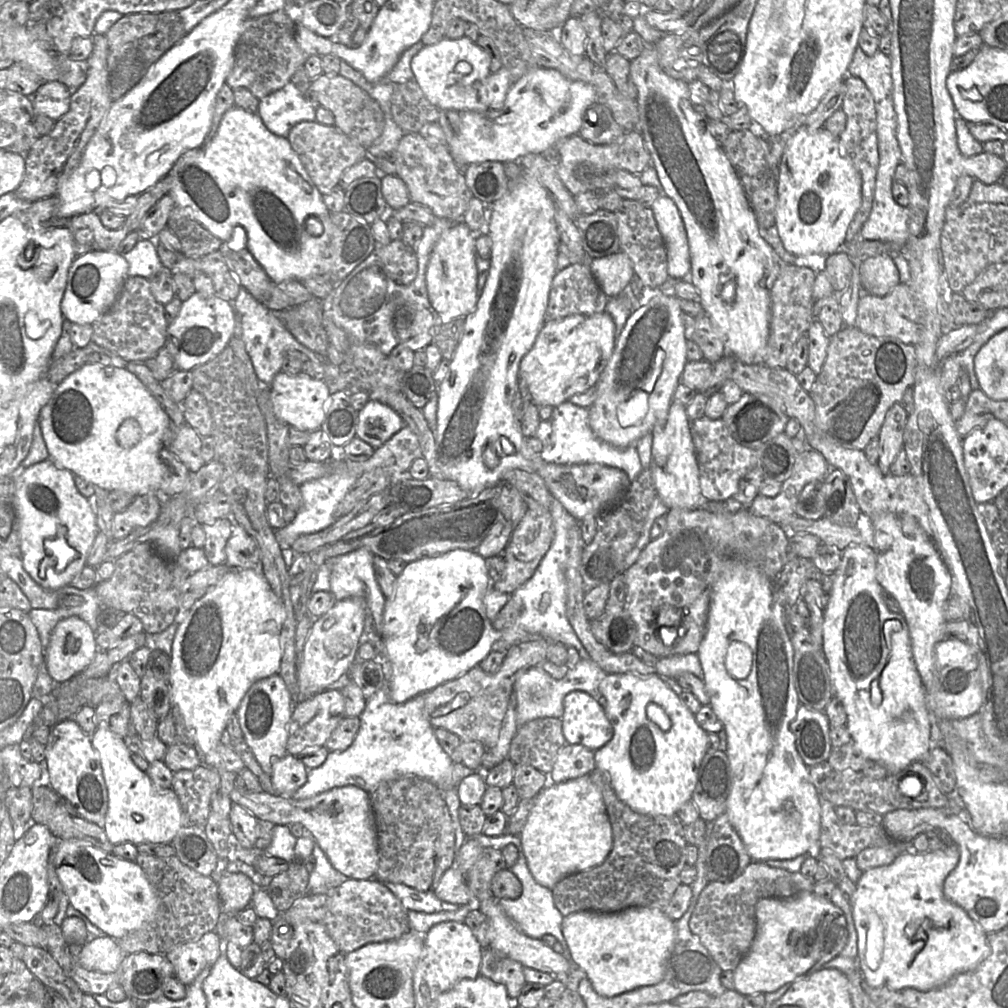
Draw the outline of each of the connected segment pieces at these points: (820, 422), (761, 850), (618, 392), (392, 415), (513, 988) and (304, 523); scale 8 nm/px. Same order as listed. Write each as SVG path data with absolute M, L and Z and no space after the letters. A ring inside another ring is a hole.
M856 326L843 327L831 337L822 369L808 393L815 407L817 430L828 440L845 448L863 450L878 436L888 410L895 403L900 403L905 390L913 386L916 368L914 345L905 344L894 337L867 335Z
M741 561L731 562L725 565L713 587L704 637L696 654L703 670L703 681L709 695L709 706L723 724L727 736L727 757L731 771L731 791L727 801L726 813L732 826L742 839L747 853L752 861L765 862L768 860L791 860L803 854L814 852L814 850L819 847L821 834L820 793L810 782L810 767L808 767L800 757L795 745L795 736L791 731L791 723L795 719L797 711L801 706L793 681L794 650L791 638L785 628L785 606L781 600L777 598L774 582L758 567L748 565ZM735 641L747 644L751 648L753 654L751 672L746 678L742 679L731 676L725 663L728 647Z
M654 291L647 301L632 311L618 333L614 350L596 383L596 398L589 410L589 424L602 441L618 448L634 445L640 438L651 434L668 414L674 391L687 361L687 340L684 335L683 311L676 297L669 292Z
M369 400L359 410L356 436L377 449L404 425L403 419L393 408L378 400Z
M490 948L483 949L480 976L495 983L503 984L513 1002L516 1001L526 984L523 969L521 963L508 958L504 954L495 952Z
M336 474L310 480L301 484L300 490L304 500L303 507L297 513L294 521L287 523L283 528L274 530L282 547L289 548L300 536L317 533L336 522L335 510L357 478L358 477L352 474Z

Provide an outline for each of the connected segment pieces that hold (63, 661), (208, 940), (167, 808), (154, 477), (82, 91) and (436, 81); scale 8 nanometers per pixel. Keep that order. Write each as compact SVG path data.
M78 616L60 620L52 630L45 649L45 664L56 683L81 673L98 650L96 632Z
M208 932L198 940L182 944L165 954L174 967L174 977L188 986L205 967L212 967L221 954L216 932Z
M98 726L91 735L91 741L99 755L108 790L108 810L103 828L110 842L113 845L123 842L130 842L135 845L141 843L171 843L182 826L187 824L179 799L173 789L159 790L155 787L147 772L140 770L133 762L123 737Z
M85 363L56 386L52 398L40 411L38 423L40 424L42 435L49 452L49 458L71 471L74 475L78 475L96 487L108 491L123 490L135 496L160 492L160 486L163 480L163 467L159 460L159 451L164 446L164 435L168 428L169 417L139 378L126 368L101 363Z
M93 34L92 37L94 39L94 49L88 59L89 70L86 75L86 80L79 88L72 90L69 111L56 120L53 129L49 133L42 135L25 155L25 174L22 182L15 191L15 194L20 199L35 202L57 194L58 188L62 182L79 165L88 142L113 105L106 88L108 41L104 35Z
M468 37L442 38L425 46L412 60L411 70L428 101L439 110L485 111L488 108L487 80L490 56Z

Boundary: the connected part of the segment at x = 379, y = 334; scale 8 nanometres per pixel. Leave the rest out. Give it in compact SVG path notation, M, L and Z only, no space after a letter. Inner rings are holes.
M437 218L432 225L424 227L422 238L415 251L418 260L417 275L409 285L396 284L385 273L383 264L376 253L371 253L334 287L330 309L330 318L334 324L341 328L353 341L371 344L384 355L389 356L391 351L399 344L393 329L393 314L399 305L411 302L425 307L436 315L428 299L426 269L432 249L440 235L459 222L463 221L452 222Z

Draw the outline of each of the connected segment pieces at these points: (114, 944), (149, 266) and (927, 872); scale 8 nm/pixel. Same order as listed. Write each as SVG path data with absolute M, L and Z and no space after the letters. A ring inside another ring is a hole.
M103 936L82 946L77 963L89 971L112 973L119 968L126 955L117 940Z
M139 239L134 248L125 253L123 257L129 264L129 276L142 276L150 280L153 276L164 269L158 256L154 239Z
M955 844L934 852L908 851L890 865L861 874L849 902L858 936L858 969L865 984L899 992L906 988L929 991L943 986L960 973L974 970L990 955L988 933L943 893L944 881L957 866L959 857Z

